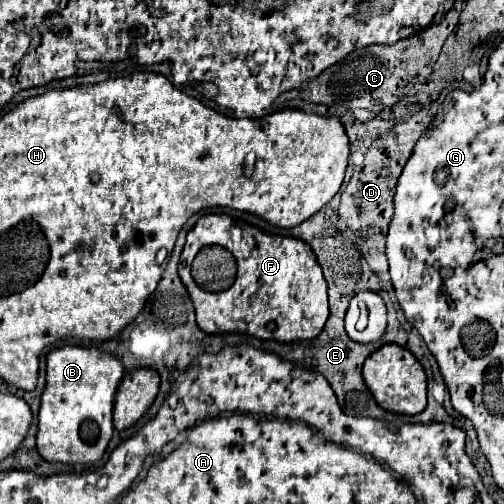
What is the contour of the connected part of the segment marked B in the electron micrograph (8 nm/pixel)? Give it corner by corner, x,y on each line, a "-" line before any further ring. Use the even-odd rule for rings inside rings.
64,344
54,348
46,356
46,386
42,392
42,404
38,412
38,434
36,434
36,448
48,462
62,462
62,464
94,464
102,458
114,426
112,426
112,404
116,396
116,388
124,376
122,362
100,348
86,348
76,344

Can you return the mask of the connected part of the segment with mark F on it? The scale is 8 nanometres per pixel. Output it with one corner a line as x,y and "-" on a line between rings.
210,214
202,216
196,226
192,228
192,234
186,238
186,246
182,250
182,262
184,266
190,266
198,250
206,244
218,244
228,248
238,262
238,276
236,282
226,292
204,292
198,284
184,284
190,300
196,308
196,322
198,326
208,334
218,332
246,332
260,340
278,340
278,342
294,342
294,340
310,340
316,338
322,332
322,326
328,318
328,292
326,292
326,280
322,274
322,268
312,252
312,248
298,238
292,236
274,236
260,232
254,226
238,224
228,214

